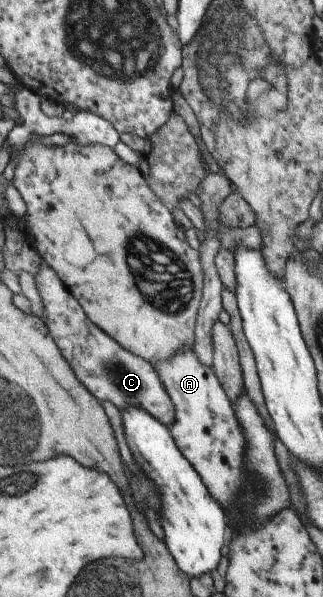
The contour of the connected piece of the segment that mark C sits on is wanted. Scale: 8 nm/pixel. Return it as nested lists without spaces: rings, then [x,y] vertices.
[[[44,262],[39,273],[33,277],[37,292],[42,299],[45,322],[54,344],[74,370],[76,378],[96,400],[108,400],[116,408],[126,405],[142,407],[157,418],[164,426],[170,427],[174,420],[173,402],[164,390],[154,366],[143,358],[124,350],[113,338],[102,332],[84,314],[82,307],[67,291],[58,275]]]

